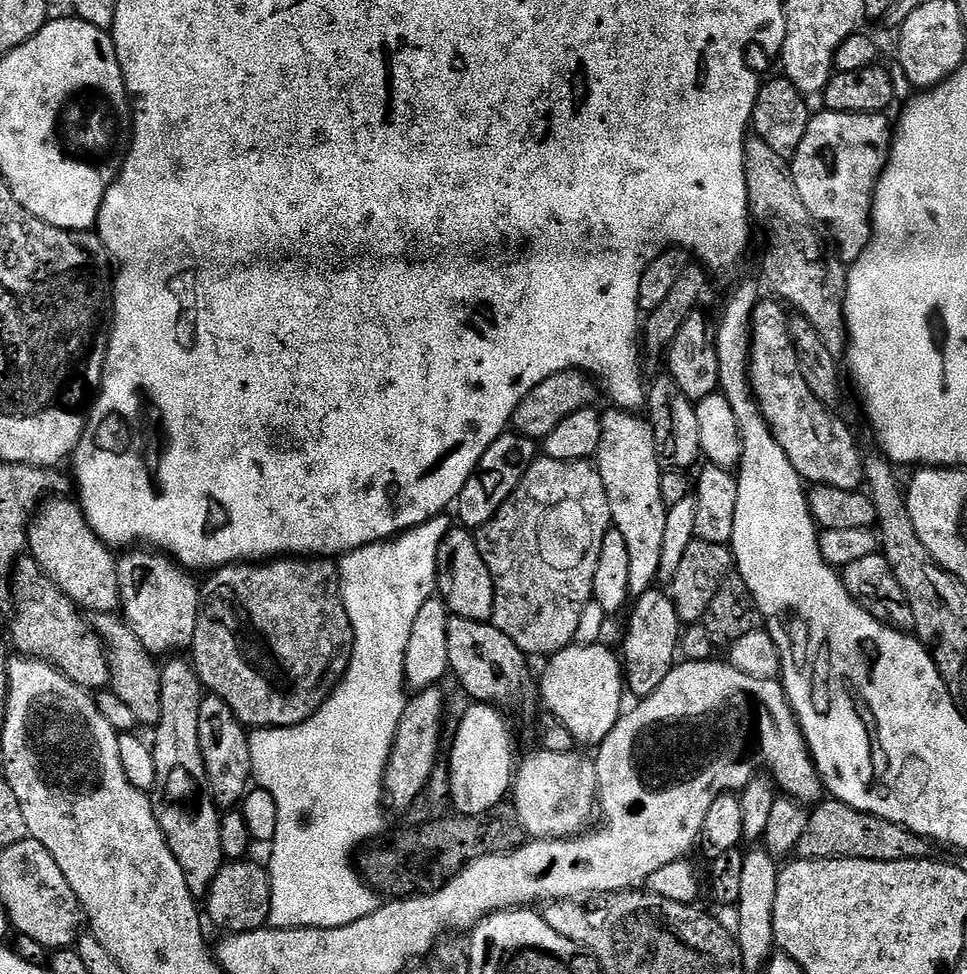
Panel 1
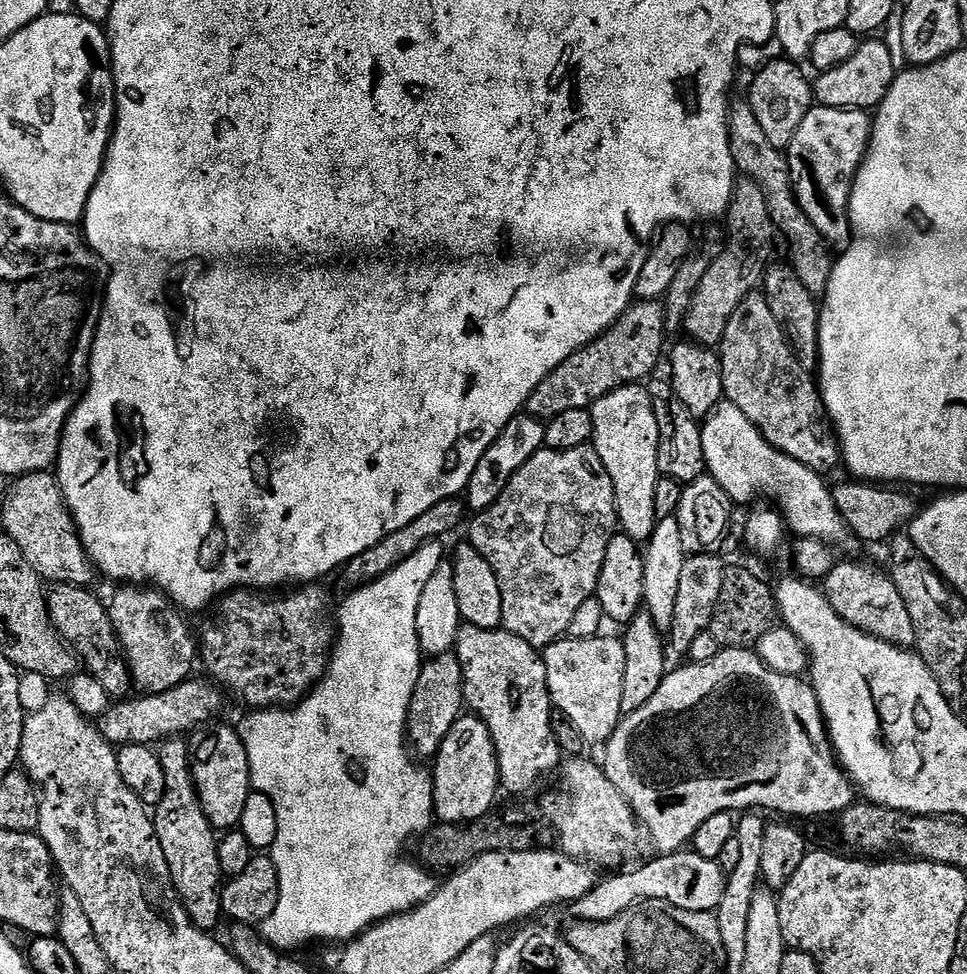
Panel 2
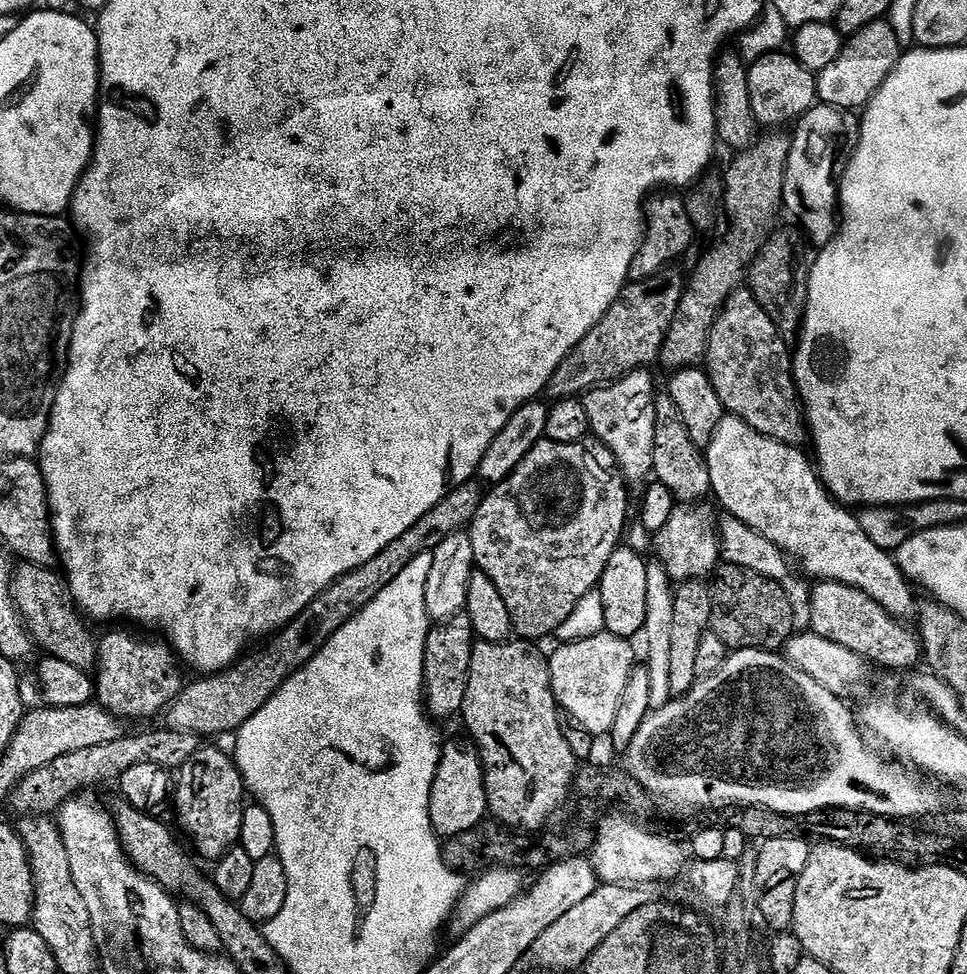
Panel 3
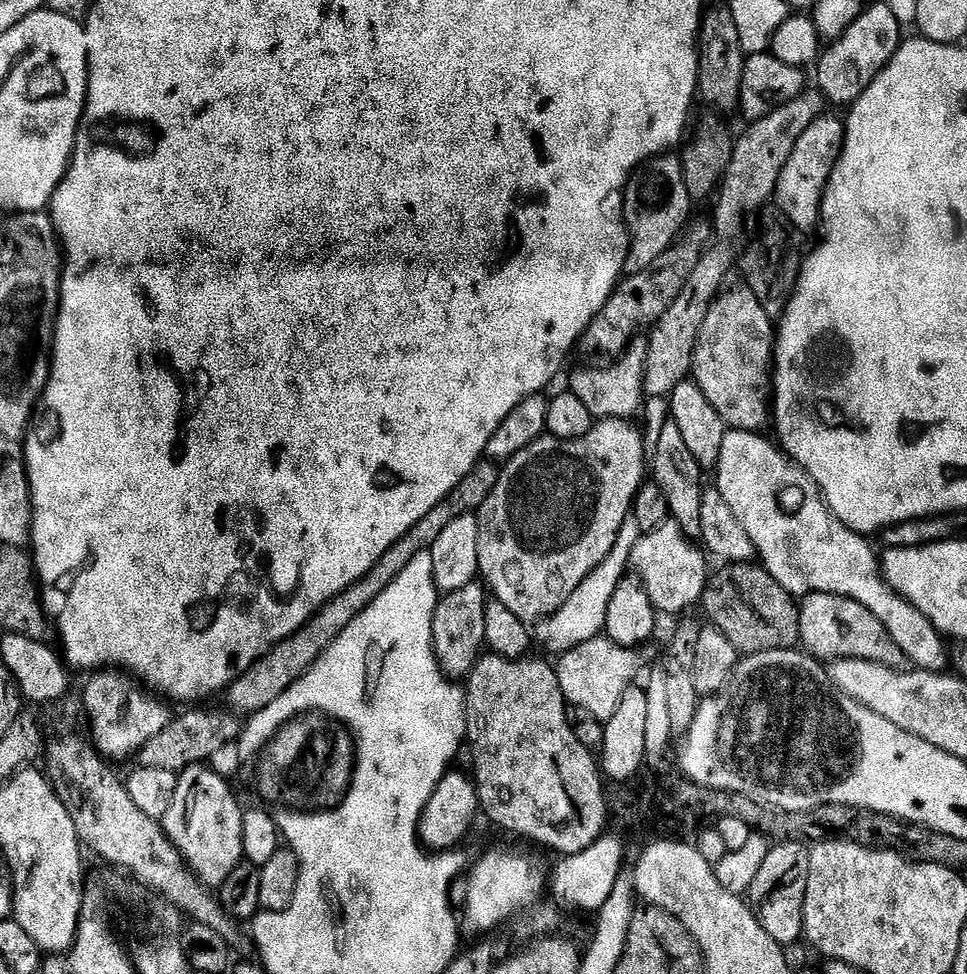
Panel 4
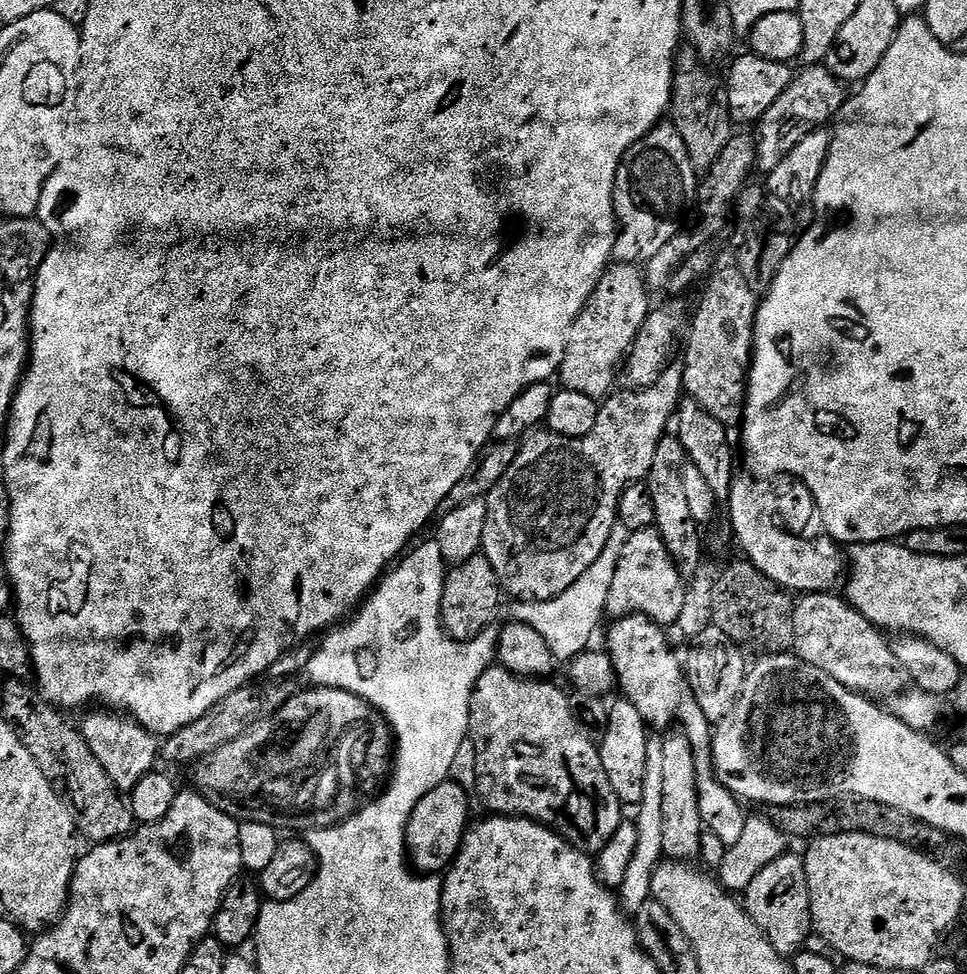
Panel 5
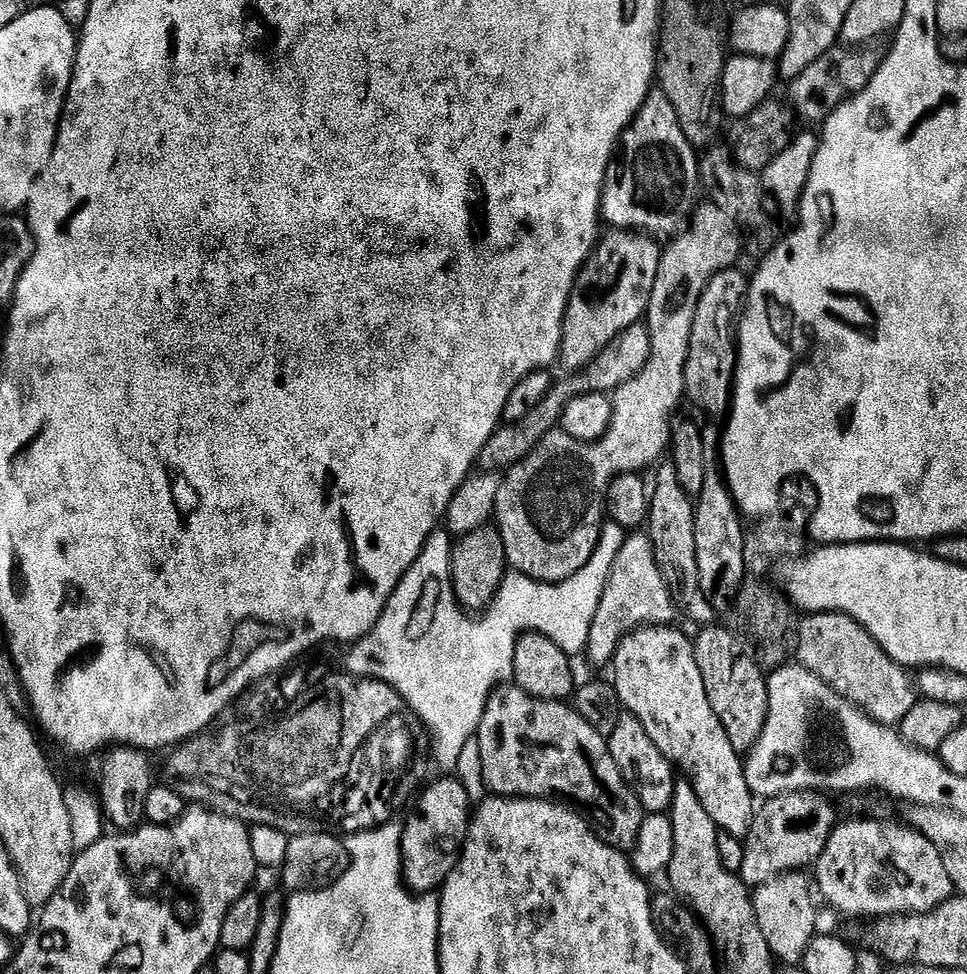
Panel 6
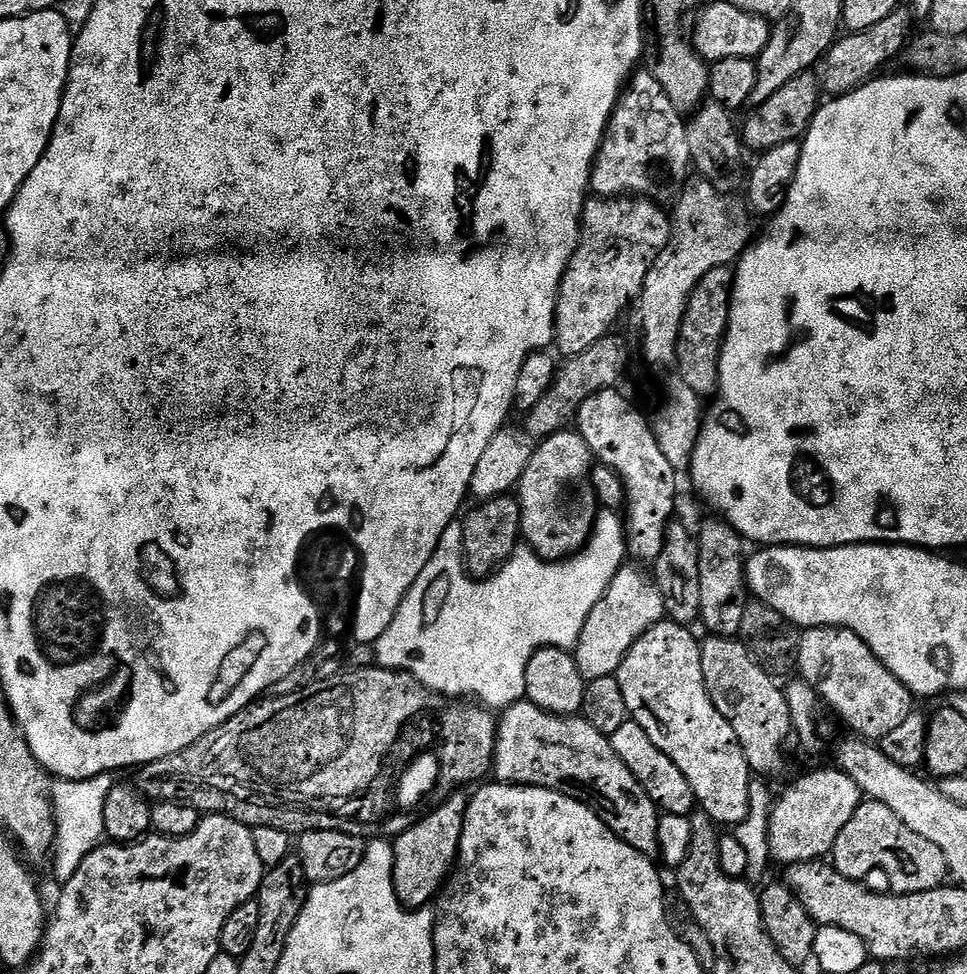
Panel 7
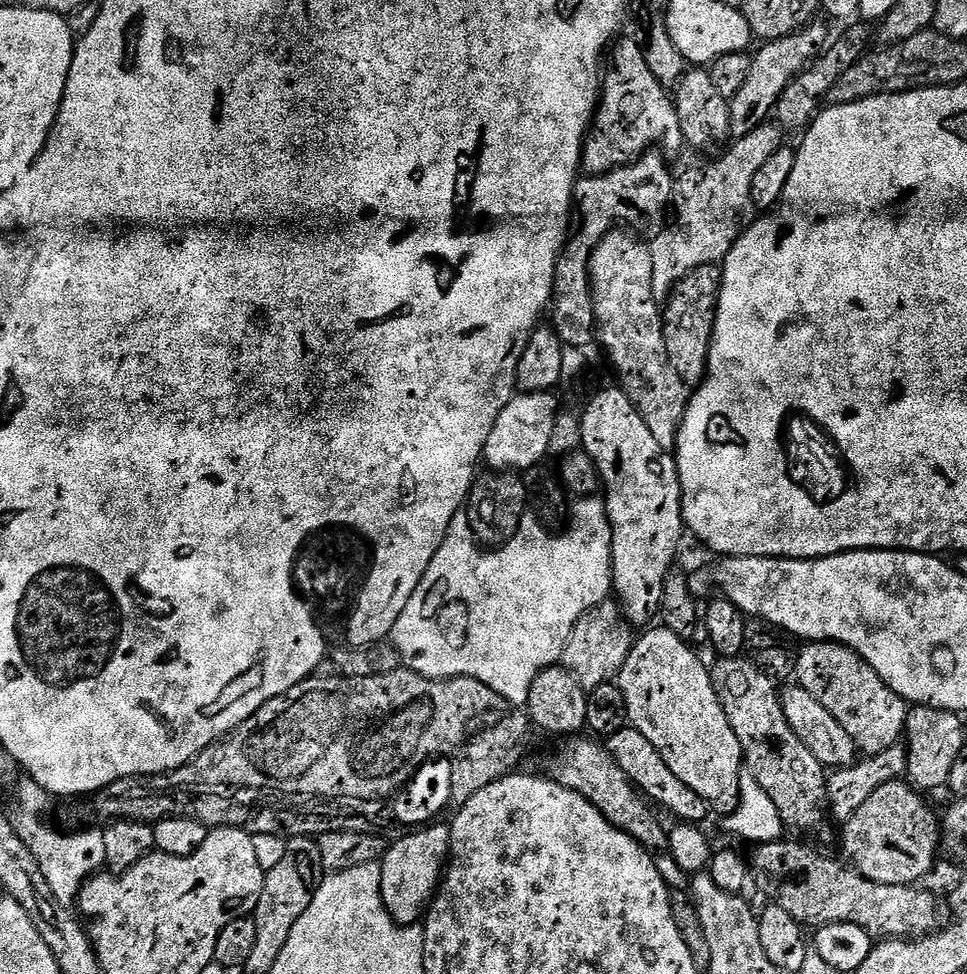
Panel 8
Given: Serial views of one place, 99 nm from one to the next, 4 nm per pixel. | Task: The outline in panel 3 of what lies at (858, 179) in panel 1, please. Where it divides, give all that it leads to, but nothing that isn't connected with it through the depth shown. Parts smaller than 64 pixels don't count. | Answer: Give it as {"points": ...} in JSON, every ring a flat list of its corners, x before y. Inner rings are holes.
{"points":[[817,103,800,117,791,133,792,145,784,175,784,208,800,219,816,246,830,243,838,231,840,180,860,138,860,120,852,116,855,115,843,108]]}

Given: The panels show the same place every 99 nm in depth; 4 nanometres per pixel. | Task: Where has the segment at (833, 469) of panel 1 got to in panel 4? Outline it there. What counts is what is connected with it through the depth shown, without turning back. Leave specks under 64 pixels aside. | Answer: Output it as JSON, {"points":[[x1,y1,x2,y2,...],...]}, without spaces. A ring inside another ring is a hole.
{"points":[[743,278,729,279,712,299,706,322,702,322,690,373,698,390,702,390,710,406,722,414,729,429,763,433,764,427,773,423,772,370,775,355,776,328,773,317,762,310,758,294,750,290]]}

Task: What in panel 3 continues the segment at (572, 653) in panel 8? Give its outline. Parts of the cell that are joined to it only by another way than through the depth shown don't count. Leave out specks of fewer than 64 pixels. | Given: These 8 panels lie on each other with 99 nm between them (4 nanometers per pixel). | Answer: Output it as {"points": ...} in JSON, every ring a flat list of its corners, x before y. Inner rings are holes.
{"points":[[708,502,679,505,674,514,670,514,670,522,666,522,661,532,655,533,655,555,661,564,668,566,668,573,673,582,703,581,711,577,721,563,718,512,710,505]]}

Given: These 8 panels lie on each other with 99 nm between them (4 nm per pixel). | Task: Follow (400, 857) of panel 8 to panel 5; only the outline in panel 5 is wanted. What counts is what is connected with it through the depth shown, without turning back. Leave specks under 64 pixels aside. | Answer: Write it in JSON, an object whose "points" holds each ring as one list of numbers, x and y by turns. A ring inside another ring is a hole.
{"points":[[445,782,434,786,408,816,406,830,406,856,411,867,420,874,440,874,451,869,453,860,460,852,464,833,470,827,468,820,468,796,460,784]]}

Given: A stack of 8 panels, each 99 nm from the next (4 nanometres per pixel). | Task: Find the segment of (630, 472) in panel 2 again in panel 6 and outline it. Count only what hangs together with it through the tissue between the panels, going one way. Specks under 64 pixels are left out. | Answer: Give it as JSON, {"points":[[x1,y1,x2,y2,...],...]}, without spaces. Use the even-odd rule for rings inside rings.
{"points":[[608,230,597,239,595,248,592,249,588,260,580,268,580,273,576,275,576,285,572,288,566,306,558,357,559,367,564,367,565,373,580,372,603,348,610,342,614,342,627,328,641,323,645,319,650,290,654,290,654,282,658,278,661,255,661,245,651,237,639,233,627,230]]}

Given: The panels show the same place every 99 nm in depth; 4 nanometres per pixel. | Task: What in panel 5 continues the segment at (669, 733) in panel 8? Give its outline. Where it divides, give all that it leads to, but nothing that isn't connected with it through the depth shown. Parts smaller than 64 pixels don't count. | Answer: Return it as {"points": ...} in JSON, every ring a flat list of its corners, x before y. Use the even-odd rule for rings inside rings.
{"points":[[623,616,611,626,613,628,608,632,606,653,612,660,615,683,619,690,621,688,624,691,621,692,623,699,638,706,638,714,642,714,645,724,653,729,668,728,675,720,680,720,684,727,681,728,683,735,687,736,694,750,696,785,700,791,698,810,702,814,705,829,722,838,726,846,738,842,746,819,745,805,716,777,716,769,712,767,714,728,694,698,688,684,685,661,672,649,664,633,667,631,649,616]]}

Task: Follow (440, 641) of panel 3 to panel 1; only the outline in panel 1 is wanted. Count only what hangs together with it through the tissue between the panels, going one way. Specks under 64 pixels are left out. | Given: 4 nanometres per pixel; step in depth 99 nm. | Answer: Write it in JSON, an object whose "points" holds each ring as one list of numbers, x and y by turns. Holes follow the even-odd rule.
{"points":[[443,687,422,688,404,705,402,722,394,738,388,769,384,775,384,795,387,803,396,812,404,812,416,804,423,792,429,791,432,777,437,775,436,759,440,756,440,735,444,732]]}

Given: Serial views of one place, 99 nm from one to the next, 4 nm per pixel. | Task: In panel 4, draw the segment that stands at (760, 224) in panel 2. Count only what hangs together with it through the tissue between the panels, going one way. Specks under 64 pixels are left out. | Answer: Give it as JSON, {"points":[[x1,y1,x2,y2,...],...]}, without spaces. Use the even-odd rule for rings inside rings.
{"points":[[806,90,798,98,766,114,766,118,751,121,747,125,748,129,741,136,739,133,738,139,732,146,732,161,715,197,717,200,716,216,714,215,714,243,705,251,698,266,694,266,694,274,686,278,686,286,682,286,682,294,674,298,674,306,670,306,670,310,662,314,659,322,652,325,650,335,647,337,648,357,644,367,644,390,649,397,667,398,672,395,674,386,689,379,702,322,706,322,706,314,712,299,729,279,728,271,731,268,733,271,737,267,742,249,749,239,747,224,752,219,755,221,765,211,764,203,767,200,769,203,775,197,778,178,782,178,782,170,786,162,790,162,790,154,798,138,802,138,806,126,810,126,810,122,814,122,819,116,825,115,825,112,824,95,818,90]]}

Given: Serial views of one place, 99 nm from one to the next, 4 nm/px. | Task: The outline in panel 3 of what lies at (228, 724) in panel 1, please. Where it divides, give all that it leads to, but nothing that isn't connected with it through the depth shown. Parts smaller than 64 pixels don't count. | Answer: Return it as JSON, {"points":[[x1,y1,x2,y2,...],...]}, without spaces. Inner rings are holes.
{"points":[[201,746,189,761,178,769,178,779,174,784,174,808,180,815,180,824,192,835,196,848,209,862,221,860,231,848,237,847,242,834,242,814,246,807,244,779,235,759,220,748]]}

